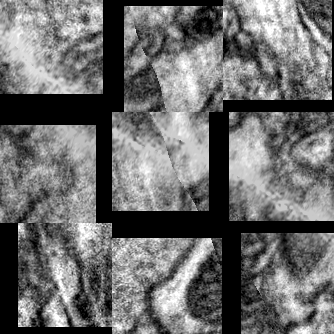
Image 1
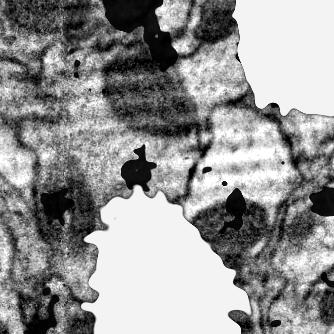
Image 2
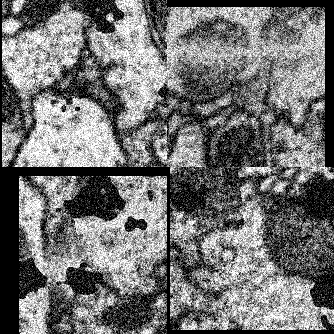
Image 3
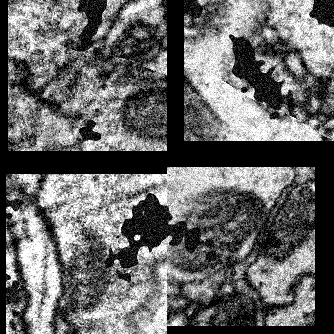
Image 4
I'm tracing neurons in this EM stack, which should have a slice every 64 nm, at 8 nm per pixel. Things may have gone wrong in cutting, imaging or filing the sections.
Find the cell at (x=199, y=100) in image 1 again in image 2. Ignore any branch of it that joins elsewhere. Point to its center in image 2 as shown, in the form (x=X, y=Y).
(x=221, y=72)

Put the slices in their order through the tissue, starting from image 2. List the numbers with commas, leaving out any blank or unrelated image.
2, 3, 4, 1

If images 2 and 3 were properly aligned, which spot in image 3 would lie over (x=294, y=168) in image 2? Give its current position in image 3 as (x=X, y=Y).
(x=119, y=147)

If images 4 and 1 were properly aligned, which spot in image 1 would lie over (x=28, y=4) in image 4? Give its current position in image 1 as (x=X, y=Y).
(x=28, y=12)

